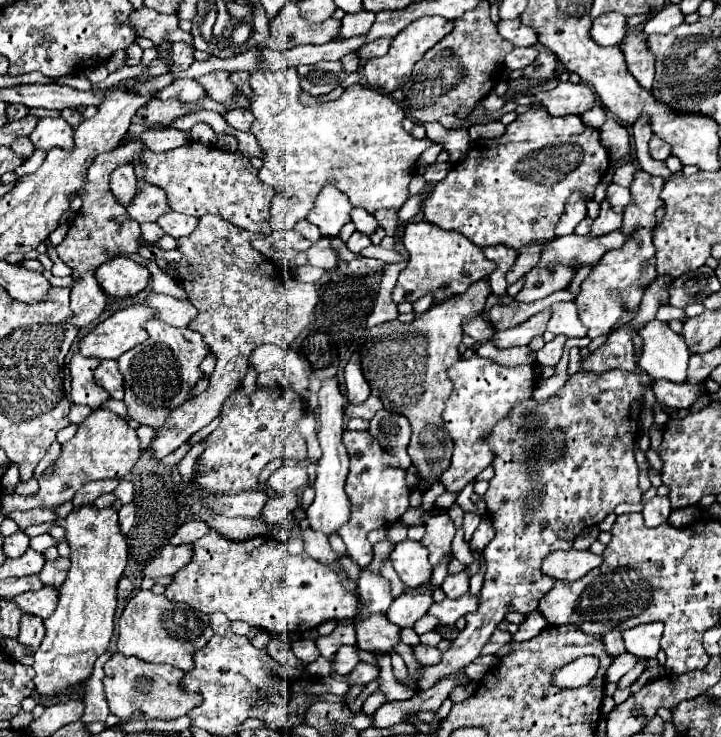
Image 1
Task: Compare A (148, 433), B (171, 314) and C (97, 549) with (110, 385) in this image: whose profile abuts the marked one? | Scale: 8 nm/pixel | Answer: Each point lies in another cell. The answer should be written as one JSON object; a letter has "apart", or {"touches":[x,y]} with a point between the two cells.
{"A":"apart","B":"apart","C":"apart"}

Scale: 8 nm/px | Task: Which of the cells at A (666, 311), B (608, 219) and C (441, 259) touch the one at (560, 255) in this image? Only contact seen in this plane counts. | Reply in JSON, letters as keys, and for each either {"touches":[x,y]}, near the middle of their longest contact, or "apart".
{"A":"apart","B":{"touches":[602,235]},"C":"apart"}

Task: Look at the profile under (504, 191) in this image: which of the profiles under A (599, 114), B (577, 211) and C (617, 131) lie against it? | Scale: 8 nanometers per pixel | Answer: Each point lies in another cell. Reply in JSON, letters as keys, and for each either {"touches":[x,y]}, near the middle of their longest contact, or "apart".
{"A":{"touches":[587,124]},"B":{"touches":[565,205]},"C":{"touches":[604,147]}}

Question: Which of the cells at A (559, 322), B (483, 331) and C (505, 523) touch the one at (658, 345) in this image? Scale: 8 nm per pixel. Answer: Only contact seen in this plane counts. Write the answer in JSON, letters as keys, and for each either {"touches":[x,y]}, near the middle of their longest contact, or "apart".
{"A":"apart","B":"apart","C":{"touches":[645,372]}}

